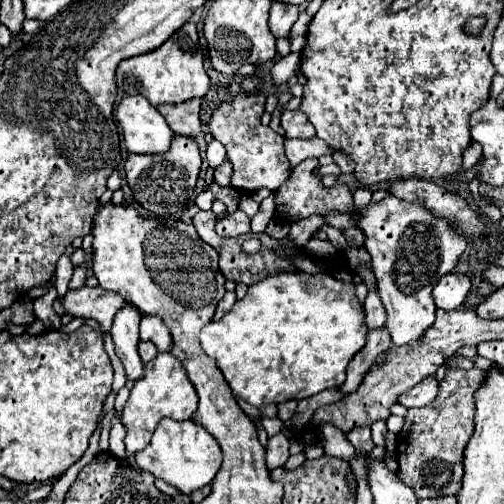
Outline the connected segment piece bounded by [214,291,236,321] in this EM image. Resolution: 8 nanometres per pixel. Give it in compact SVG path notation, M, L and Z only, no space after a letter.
M232 291L232 293L224 293L224 297L220 299L220 303L218 303L218 307L216 307L214 319L218 321L222 315L226 315L226 313L232 309L234 303L236 303L236 293L234 293L234 291Z

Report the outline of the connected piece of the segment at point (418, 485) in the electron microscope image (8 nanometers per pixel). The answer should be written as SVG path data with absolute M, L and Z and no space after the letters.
M472 367L468 371L464 369L450 369L446 373L446 377L440 381L440 393L438 399L432 401L426 407L418 407L418 409L408 409L408 415L404 419L404 427L398 433L396 439L396 459L398 459L398 477L402 483L408 483L418 499L424 497L442 497L442 495L458 495L458 491L462 489L462 477L464 477L464 449L466 443L474 431L474 391L482 385L484 381L484 371Z

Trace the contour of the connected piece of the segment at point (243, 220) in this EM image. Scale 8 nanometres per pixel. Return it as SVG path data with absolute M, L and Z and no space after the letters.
M240 209L230 213L226 219L216 223L216 233L220 237L226 237L226 239L240 237L240 235L244 235L248 231L250 231L250 217L244 211L240 211Z

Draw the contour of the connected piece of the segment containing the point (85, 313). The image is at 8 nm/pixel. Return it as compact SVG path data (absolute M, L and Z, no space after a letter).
M84 285L80 289L68 289L60 303L68 315L96 319L104 327L104 331L108 331L116 311L124 305L124 299L114 291Z

